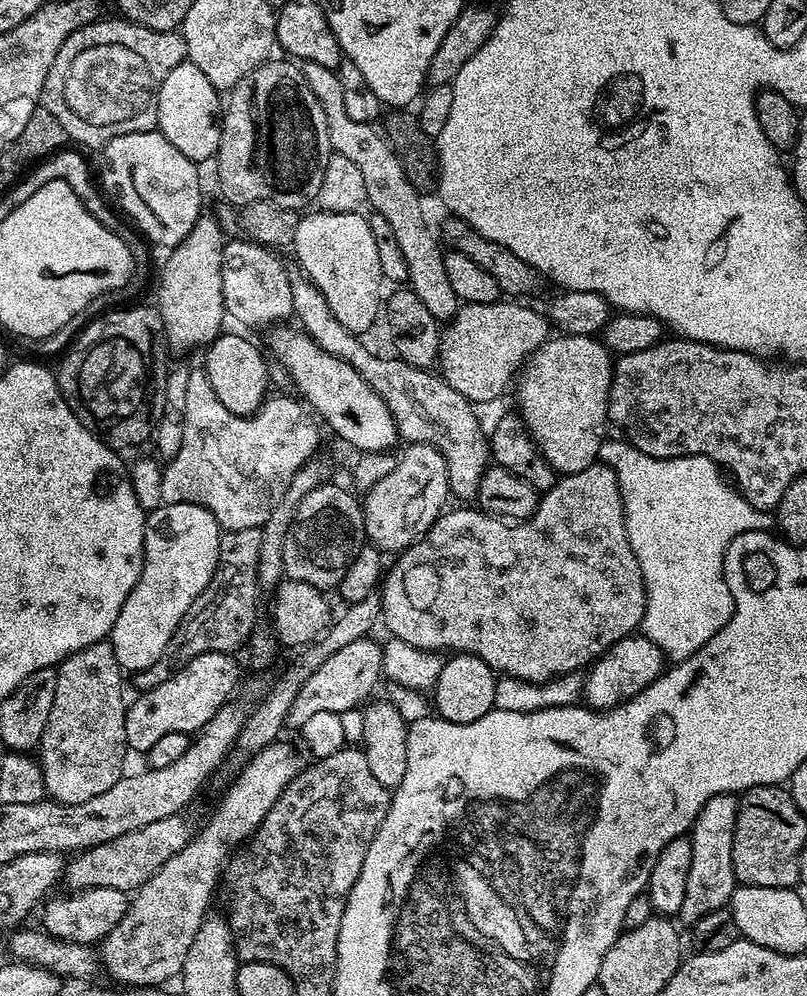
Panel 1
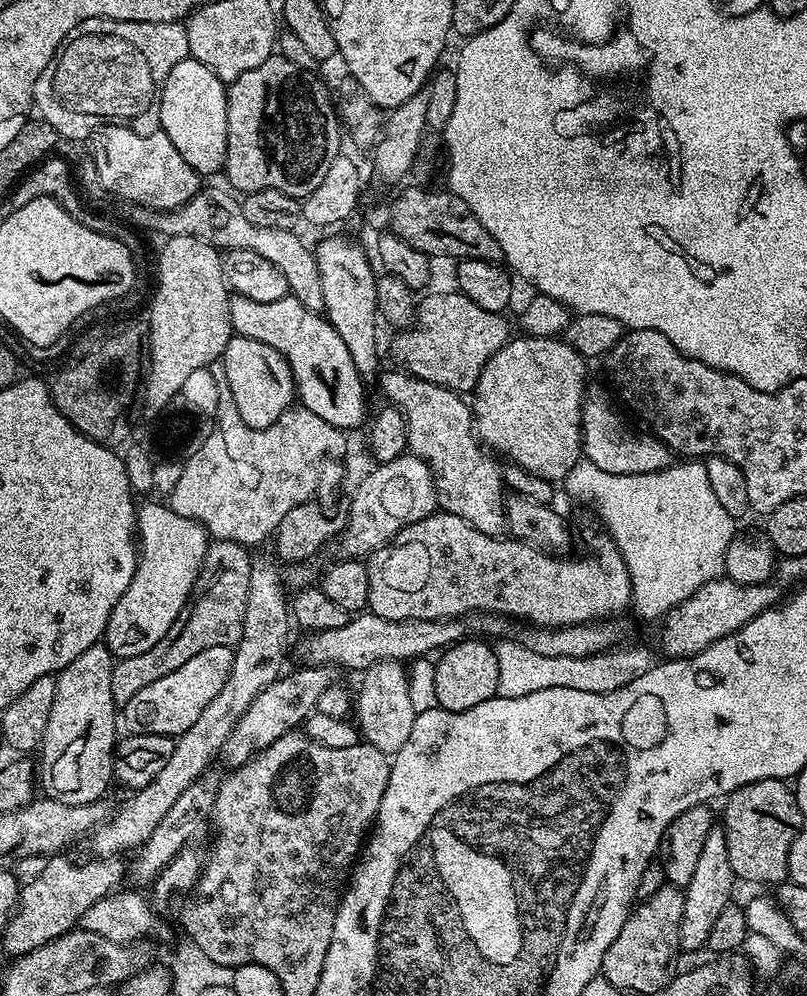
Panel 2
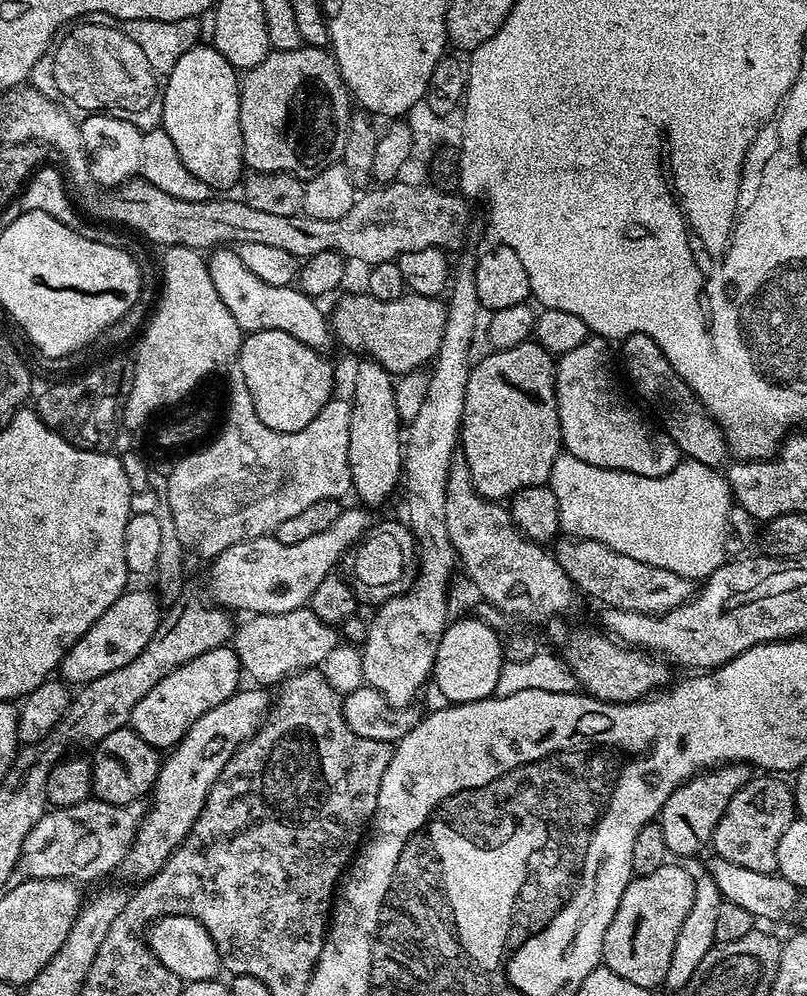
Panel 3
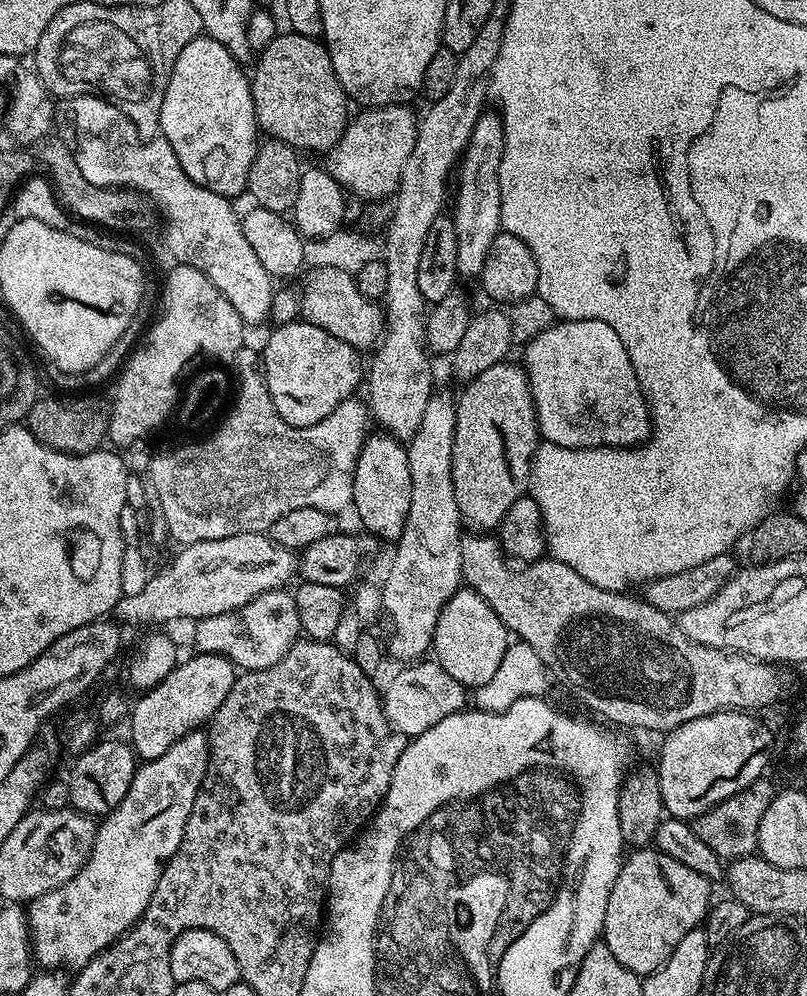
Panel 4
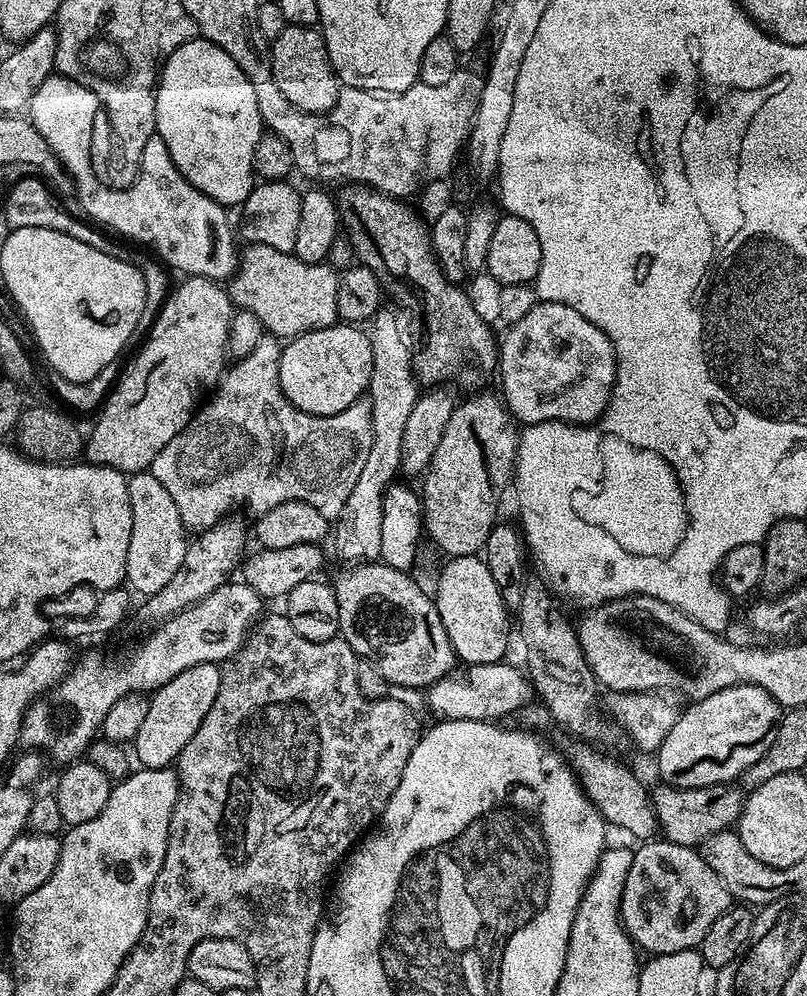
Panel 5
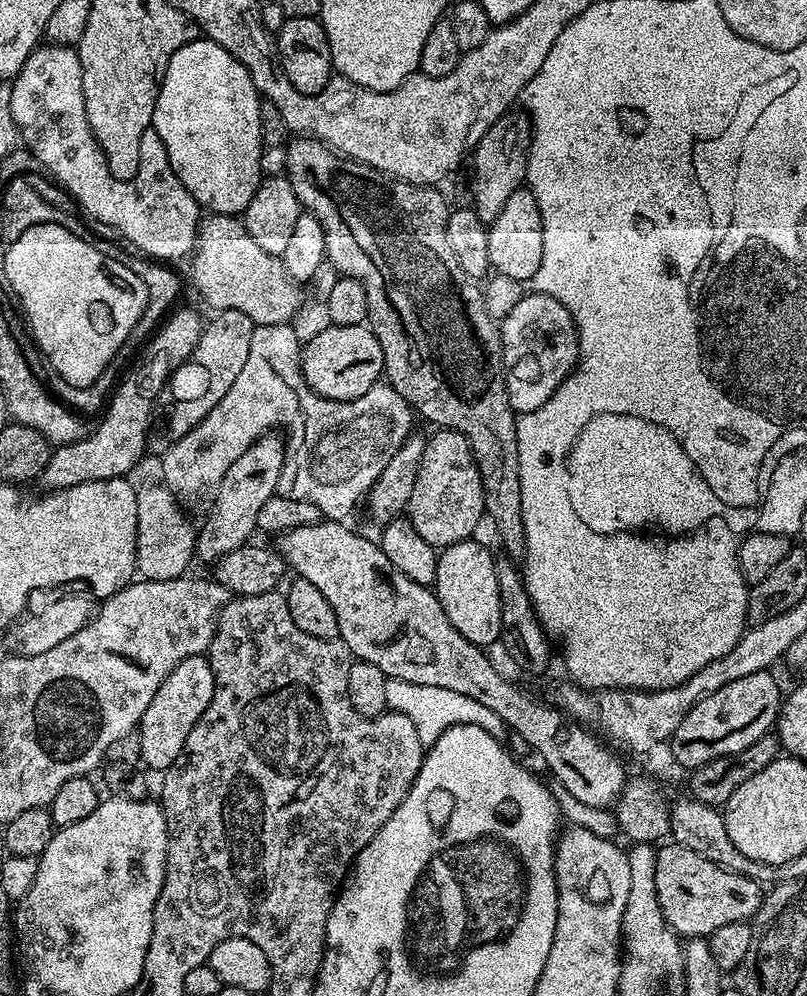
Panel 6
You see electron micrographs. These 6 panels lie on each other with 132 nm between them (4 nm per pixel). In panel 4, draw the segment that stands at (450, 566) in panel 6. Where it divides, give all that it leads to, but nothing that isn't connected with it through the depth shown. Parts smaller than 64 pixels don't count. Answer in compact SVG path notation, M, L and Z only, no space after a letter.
M461 586L442 606L442 614L438 614L438 626L432 635L431 651L434 660L451 678L467 690L475 690L490 682L497 673L503 655L510 645L508 627L494 614L494 610L477 592L467 586Z

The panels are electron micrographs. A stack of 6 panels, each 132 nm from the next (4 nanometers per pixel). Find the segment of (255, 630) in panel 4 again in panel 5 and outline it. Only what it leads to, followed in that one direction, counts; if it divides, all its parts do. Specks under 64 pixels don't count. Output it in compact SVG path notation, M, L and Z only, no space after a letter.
M229 582L192 607L183 608L177 616L171 616L170 619L155 625L151 629L152 633L125 660L115 660L114 657L103 656L100 652L86 653L81 660L79 657L69 667L68 673L60 681L44 695L32 701L20 726L20 740L28 743L29 749L43 754L49 761L57 760L60 766L79 761L87 753L92 741L101 735L104 719L123 696L129 696L131 692L151 694L166 682L170 682L170 678L182 674L182 670L195 664L219 665L223 661L231 660L236 651L246 643L246 637L253 631L254 625L261 619L260 604L262 605L262 597L249 584Z

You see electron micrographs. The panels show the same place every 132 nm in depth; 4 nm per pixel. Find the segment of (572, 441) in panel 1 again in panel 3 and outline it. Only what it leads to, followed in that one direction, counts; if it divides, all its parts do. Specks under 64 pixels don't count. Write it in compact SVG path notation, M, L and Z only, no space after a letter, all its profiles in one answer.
M534 342L489 353L468 371L459 447L478 494L504 502L520 488L547 484L554 458L561 454L556 360Z

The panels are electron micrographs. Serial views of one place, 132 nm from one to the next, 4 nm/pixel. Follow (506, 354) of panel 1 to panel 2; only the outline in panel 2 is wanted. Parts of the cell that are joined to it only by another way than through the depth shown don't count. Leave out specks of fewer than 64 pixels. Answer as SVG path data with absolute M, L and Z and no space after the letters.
M459 290L425 295L417 303L416 319L411 328L405 328L393 342L396 360L401 369L411 376L434 382L452 392L468 394L475 389L486 362L508 343L508 324L501 313L482 310Z

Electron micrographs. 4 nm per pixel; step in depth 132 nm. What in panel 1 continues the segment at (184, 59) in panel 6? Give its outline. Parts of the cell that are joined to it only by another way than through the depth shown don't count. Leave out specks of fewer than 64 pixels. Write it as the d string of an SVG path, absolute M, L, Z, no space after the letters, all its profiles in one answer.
M179 64L166 74L166 82L160 85L158 98L158 130L174 146L174 150L186 154L186 158L197 162L211 161L220 145L222 123L222 96L206 79L198 66Z

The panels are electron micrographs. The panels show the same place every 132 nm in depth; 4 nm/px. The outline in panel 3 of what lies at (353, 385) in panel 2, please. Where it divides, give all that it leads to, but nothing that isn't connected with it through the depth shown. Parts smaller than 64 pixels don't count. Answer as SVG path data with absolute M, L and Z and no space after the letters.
M240 268L238 274L240 280L232 284L232 296L226 299L226 310L234 314L234 322L238 322L241 333L282 330L298 338L298 342L317 350L328 350L334 344L329 317L315 299L299 290L270 286L245 268Z

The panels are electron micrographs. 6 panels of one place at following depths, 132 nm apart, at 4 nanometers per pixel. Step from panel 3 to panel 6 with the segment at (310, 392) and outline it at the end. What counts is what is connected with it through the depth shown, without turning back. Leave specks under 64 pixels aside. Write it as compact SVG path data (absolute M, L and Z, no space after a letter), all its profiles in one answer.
M364 324L327 327L303 349L303 377L315 393L328 400L357 400L381 379L384 351L380 337Z

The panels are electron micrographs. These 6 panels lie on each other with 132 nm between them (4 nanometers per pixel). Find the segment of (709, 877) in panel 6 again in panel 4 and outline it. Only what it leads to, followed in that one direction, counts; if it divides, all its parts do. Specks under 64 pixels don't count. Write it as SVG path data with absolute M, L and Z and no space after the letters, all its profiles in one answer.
M655 847L642 848L633 851L631 855L621 863L620 873L618 878L614 878L614 886L606 902L602 942L610 950L610 954L614 954L614 958L618 958L622 966L626 966L626 970L643 978L664 965L666 958L674 954L674 946L678 946L678 942L682 942L682 938L686 938L690 930L703 925L714 895L712 896L713 885L702 874L698 874L698 870L682 866L682 862L670 858Z

